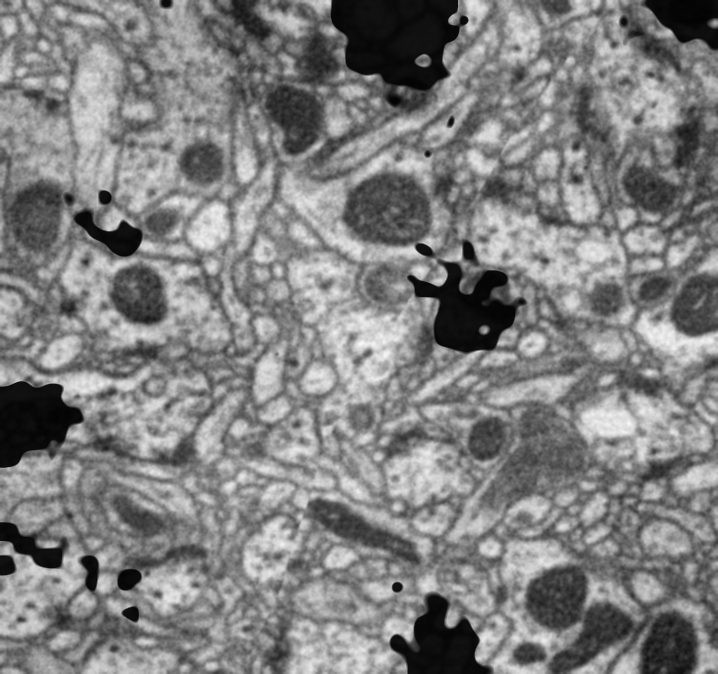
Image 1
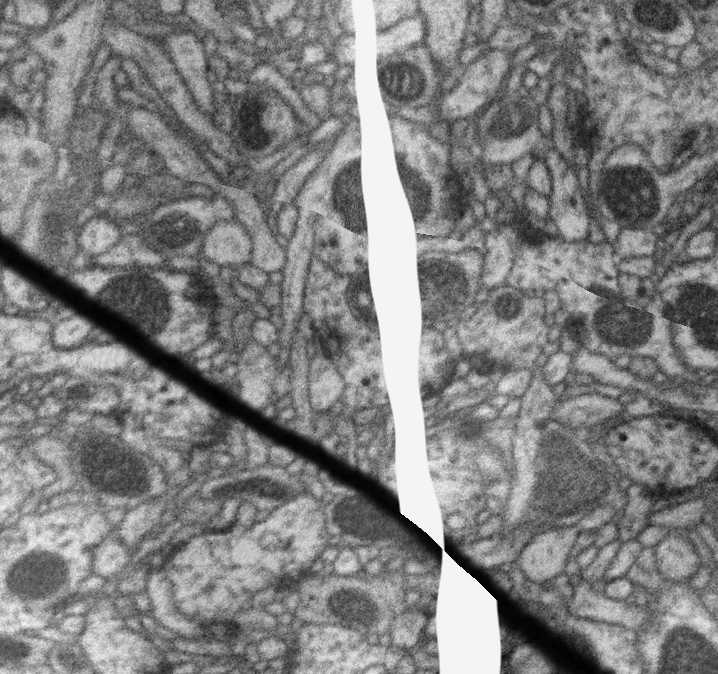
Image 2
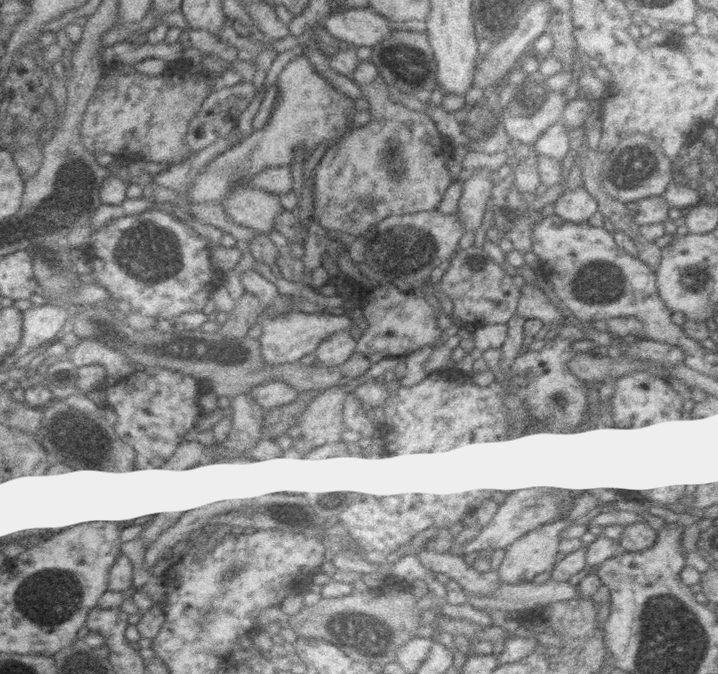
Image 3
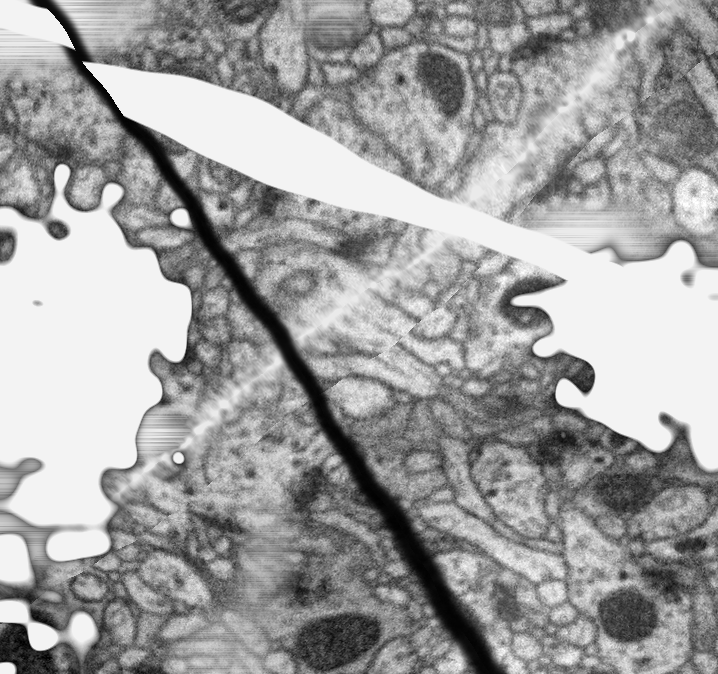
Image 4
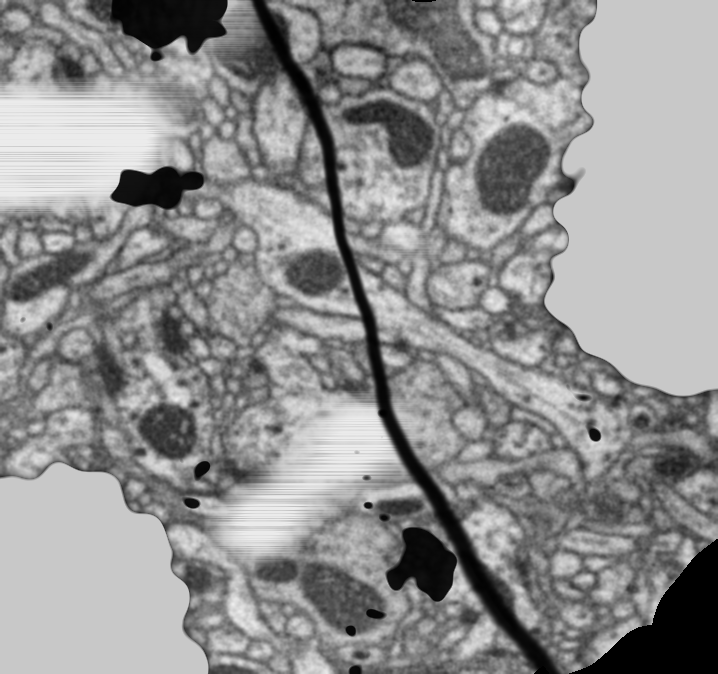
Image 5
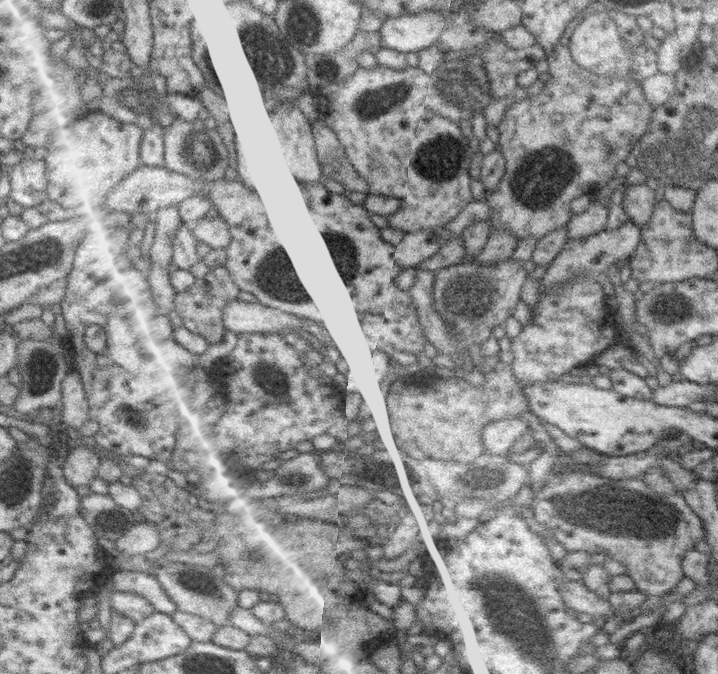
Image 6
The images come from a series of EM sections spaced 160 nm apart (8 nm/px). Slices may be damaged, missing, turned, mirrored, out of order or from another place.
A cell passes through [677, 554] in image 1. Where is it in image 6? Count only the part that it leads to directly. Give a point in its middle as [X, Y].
[81, 468]

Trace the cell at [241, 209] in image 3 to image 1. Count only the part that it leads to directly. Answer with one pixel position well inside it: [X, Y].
[209, 230]

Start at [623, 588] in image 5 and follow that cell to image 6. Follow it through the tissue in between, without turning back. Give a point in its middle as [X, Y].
[648, 532]

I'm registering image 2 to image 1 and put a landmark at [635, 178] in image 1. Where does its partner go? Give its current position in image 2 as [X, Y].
[620, 189]

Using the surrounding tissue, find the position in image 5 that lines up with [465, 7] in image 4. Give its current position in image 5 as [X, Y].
[423, 54]

